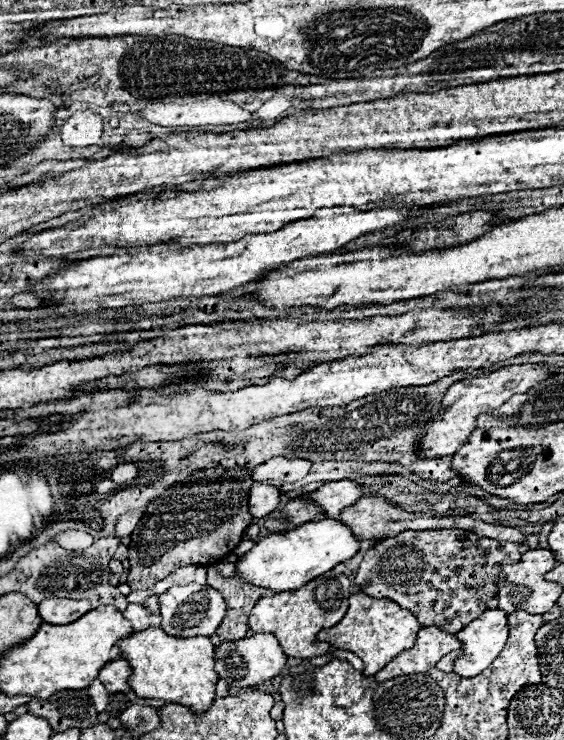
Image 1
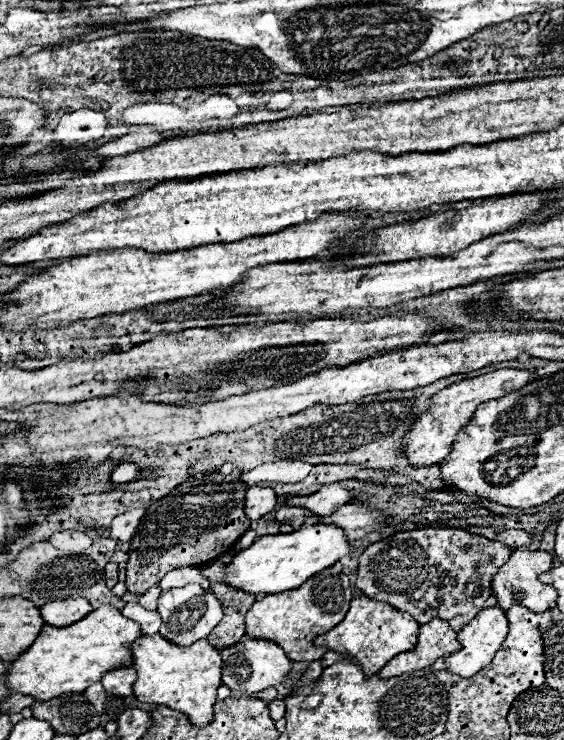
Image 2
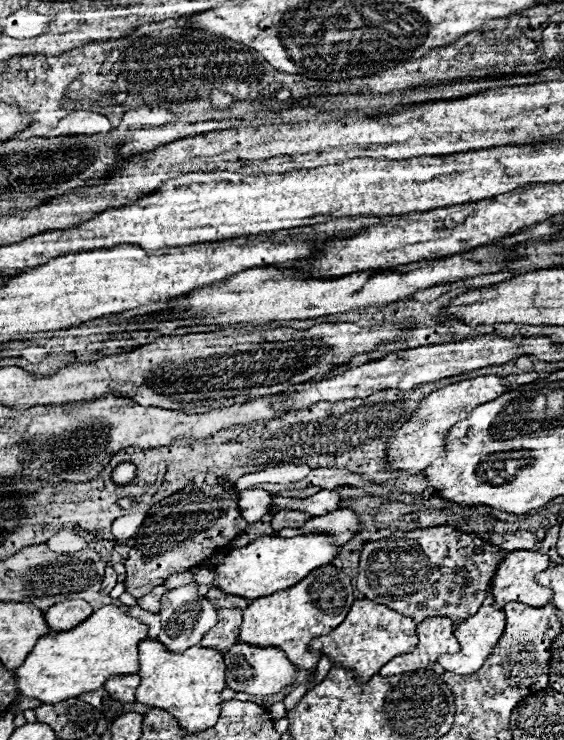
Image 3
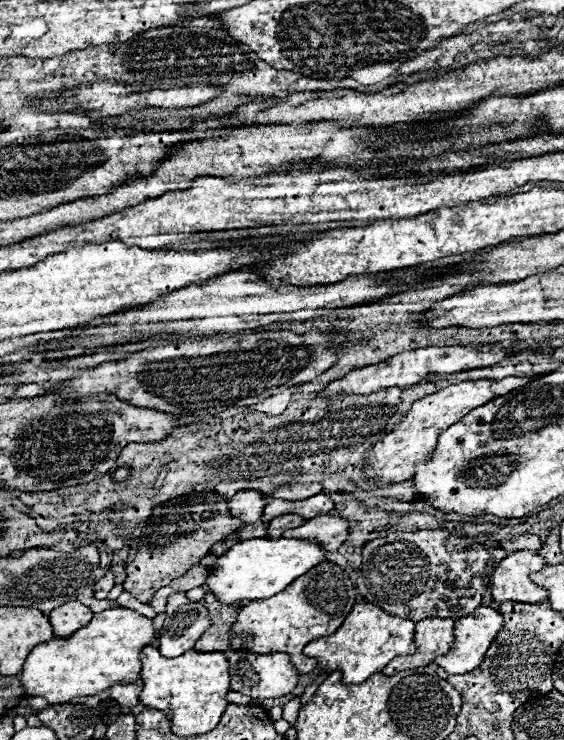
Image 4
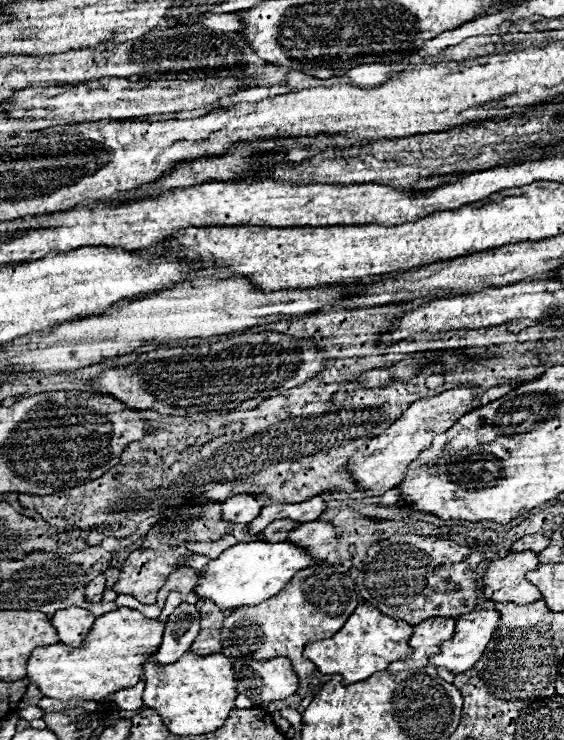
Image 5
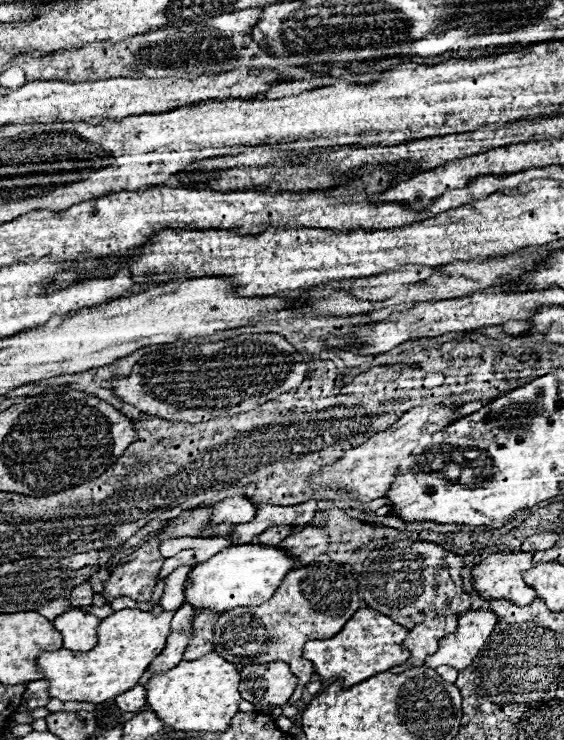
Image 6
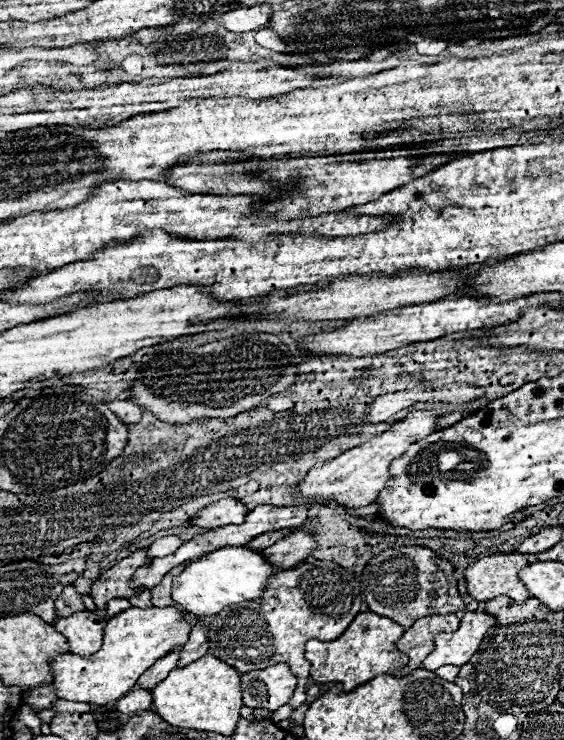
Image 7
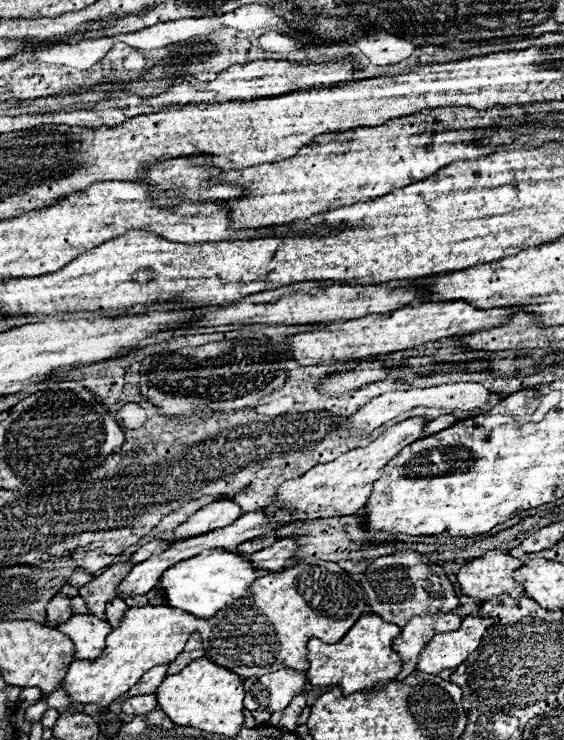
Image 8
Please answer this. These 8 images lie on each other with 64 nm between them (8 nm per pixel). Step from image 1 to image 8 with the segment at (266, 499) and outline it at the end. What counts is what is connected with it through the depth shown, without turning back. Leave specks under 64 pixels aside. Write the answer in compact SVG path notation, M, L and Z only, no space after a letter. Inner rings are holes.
M218 500L202 510L194 512L186 522L182 522L176 530L172 540L182 540L182 538L192 538L200 536L204 532L212 532L216 528L224 528L232 522L236 522L242 516L242 510L236 502L232 500Z

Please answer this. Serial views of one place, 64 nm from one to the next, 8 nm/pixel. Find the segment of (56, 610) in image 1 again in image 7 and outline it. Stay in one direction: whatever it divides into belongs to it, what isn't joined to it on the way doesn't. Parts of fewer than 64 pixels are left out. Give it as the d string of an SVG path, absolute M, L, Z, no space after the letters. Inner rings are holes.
M82 610L68 618L56 620L54 628L68 638L72 654L92 656L100 650L100 636L104 636L104 620L94 612Z

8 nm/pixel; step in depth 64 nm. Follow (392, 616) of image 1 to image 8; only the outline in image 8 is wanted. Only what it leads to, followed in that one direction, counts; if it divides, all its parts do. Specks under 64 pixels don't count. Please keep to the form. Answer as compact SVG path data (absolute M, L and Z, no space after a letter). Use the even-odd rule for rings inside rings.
M364 614L350 628L350 632L338 644L324 644L318 638L308 642L308 662L310 668L306 672L308 684L312 686L340 686L344 694L368 692L378 686L388 684L400 672L400 656L392 650L392 640L400 636L402 628L390 624L374 614Z

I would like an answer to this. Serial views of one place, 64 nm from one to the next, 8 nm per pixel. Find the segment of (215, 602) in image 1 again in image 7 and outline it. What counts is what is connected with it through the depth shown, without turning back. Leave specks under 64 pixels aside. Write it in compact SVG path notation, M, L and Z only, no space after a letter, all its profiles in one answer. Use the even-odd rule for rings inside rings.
M170 652L168 656L156 660L156 664L152 664L136 682L136 688L144 688L144 690L152 690L152 686L156 686L158 680L164 680L164 676L168 676L170 670L174 670L176 662L180 658L180 652Z

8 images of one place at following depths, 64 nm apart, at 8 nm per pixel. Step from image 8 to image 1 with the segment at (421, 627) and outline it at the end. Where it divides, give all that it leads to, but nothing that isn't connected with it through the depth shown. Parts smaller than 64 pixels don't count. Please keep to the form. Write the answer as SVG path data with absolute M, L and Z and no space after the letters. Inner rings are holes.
M424 626L418 632L416 644L410 650L400 652L388 666L384 666L376 674L376 680L384 682L384 680L390 680L394 676L428 672L430 668L436 666L436 662L442 656L446 656L448 652L460 650L460 648L462 648L462 644L450 632L444 632L436 626Z

